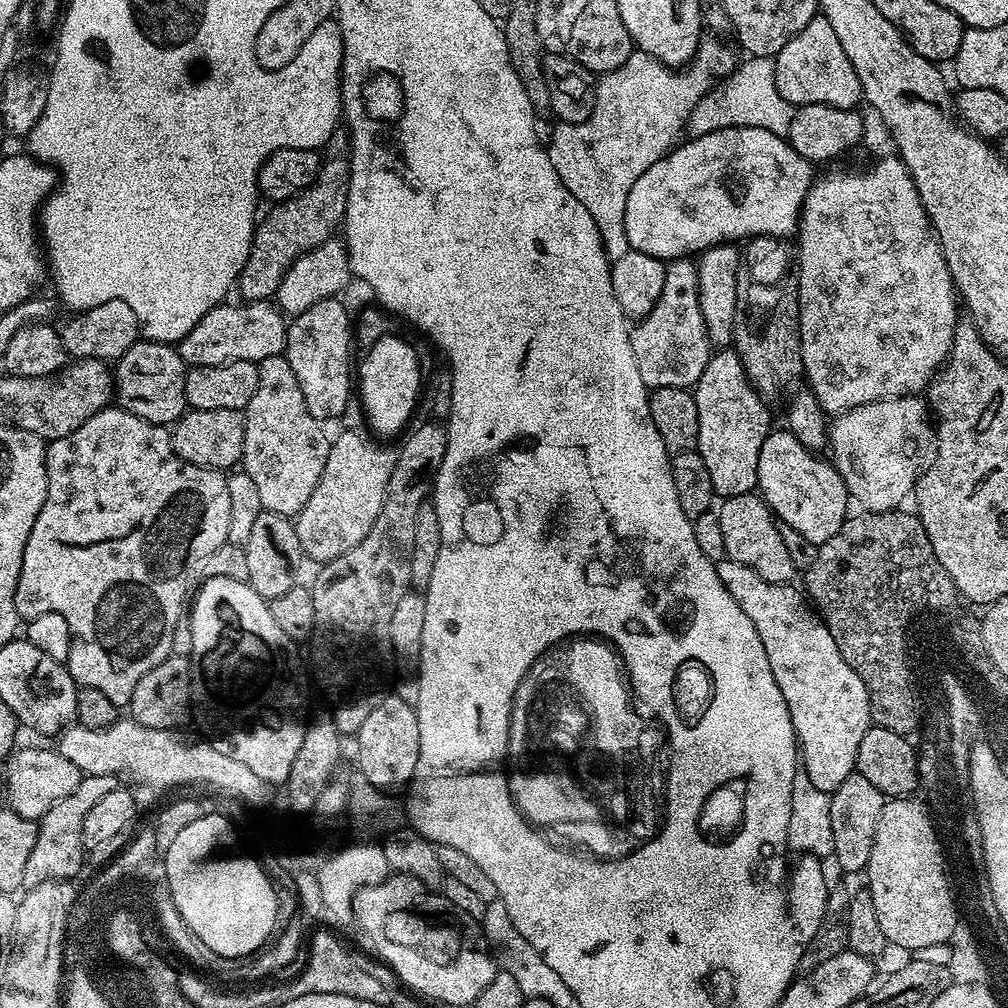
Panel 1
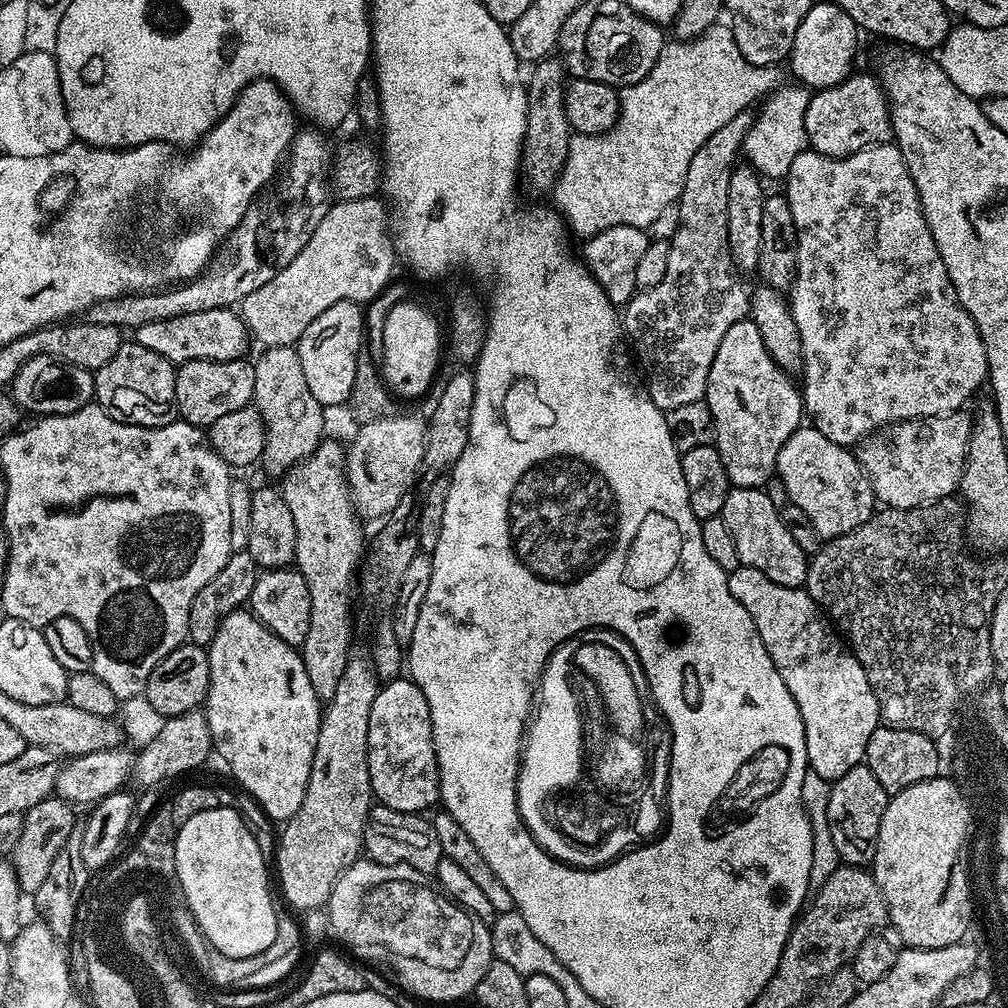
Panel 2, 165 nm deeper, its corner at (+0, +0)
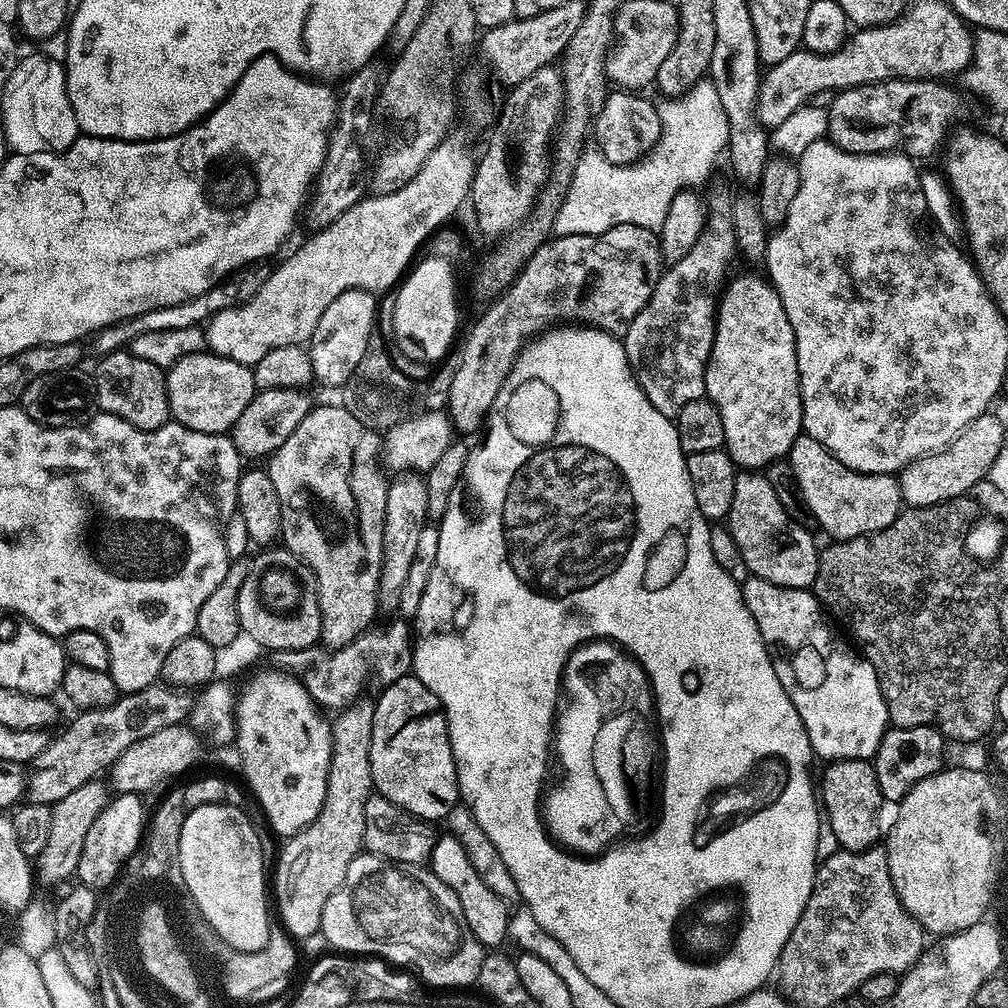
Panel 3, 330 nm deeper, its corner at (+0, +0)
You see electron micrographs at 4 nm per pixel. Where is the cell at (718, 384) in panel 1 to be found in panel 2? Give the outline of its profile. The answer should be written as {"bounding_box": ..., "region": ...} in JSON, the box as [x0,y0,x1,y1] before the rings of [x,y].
{"bounding_box":[704,318,806,488],"region":[[[751,318],[734,322],[730,330],[726,330],[726,338],[722,338],[722,346],[718,346],[718,354],[714,354],[714,366],[710,366],[710,378],[706,382],[704,400],[716,427],[714,447],[722,454],[722,462],[726,466],[729,485],[738,488],[764,488],[768,479],[776,476],[776,463],[782,446],[786,440],[801,427],[805,419],[806,409],[804,397],[791,375],[780,368],[778,362],[767,352],[766,343],[758,326]]]}

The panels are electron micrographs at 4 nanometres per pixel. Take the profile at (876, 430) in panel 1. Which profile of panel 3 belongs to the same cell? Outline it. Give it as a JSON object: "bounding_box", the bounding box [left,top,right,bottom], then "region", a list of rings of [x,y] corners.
{"bounding_box":[899,415,1004,507],"region":[[[992,415],[974,418],[974,422],[965,426],[947,448],[923,456],[899,473],[900,493],[907,507],[944,504],[947,499],[958,498],[966,493],[975,483],[983,481],[989,475],[988,471],[995,466],[996,459],[1004,448],[1004,424]]]}

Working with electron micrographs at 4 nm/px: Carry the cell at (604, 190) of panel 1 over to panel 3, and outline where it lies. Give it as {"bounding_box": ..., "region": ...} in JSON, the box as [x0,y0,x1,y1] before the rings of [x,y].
{"bounding_box":[552,79,728,236],"region":[[[711,79],[699,80],[684,96],[661,99],[658,107],[660,137],[644,159],[637,160],[634,164],[612,164],[598,150],[588,150],[581,155],[568,191],[564,193],[564,201],[560,204],[552,223],[552,232],[556,236],[597,236],[623,224],[653,230],[663,229],[670,202],[674,202],[674,194],[685,191],[689,186],[700,186],[696,184],[702,183],[711,174],[712,163],[722,156],[728,147],[726,110],[722,110],[718,90]]]}

